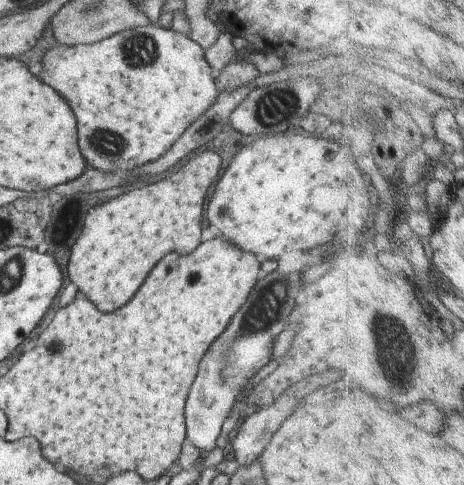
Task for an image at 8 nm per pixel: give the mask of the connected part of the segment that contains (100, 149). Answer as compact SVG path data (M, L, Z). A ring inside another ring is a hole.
M151 24L125 29L88 45L67 46L55 44L50 49L47 49L41 57L39 80L47 82L47 86L51 86L55 92L59 92L59 96L63 96L63 100L67 100L71 112L75 114L77 146L79 146L81 156L85 158L85 162L89 166L93 166L93 168L121 168L121 170L125 168L127 170L129 164L135 168L135 166L147 164L151 160L157 160L183 134L183 130L213 102L218 92L213 84L211 69L205 60L202 48L196 42L176 30L170 28L162 29ZM135 56L151 56L151 64L135 68Z

